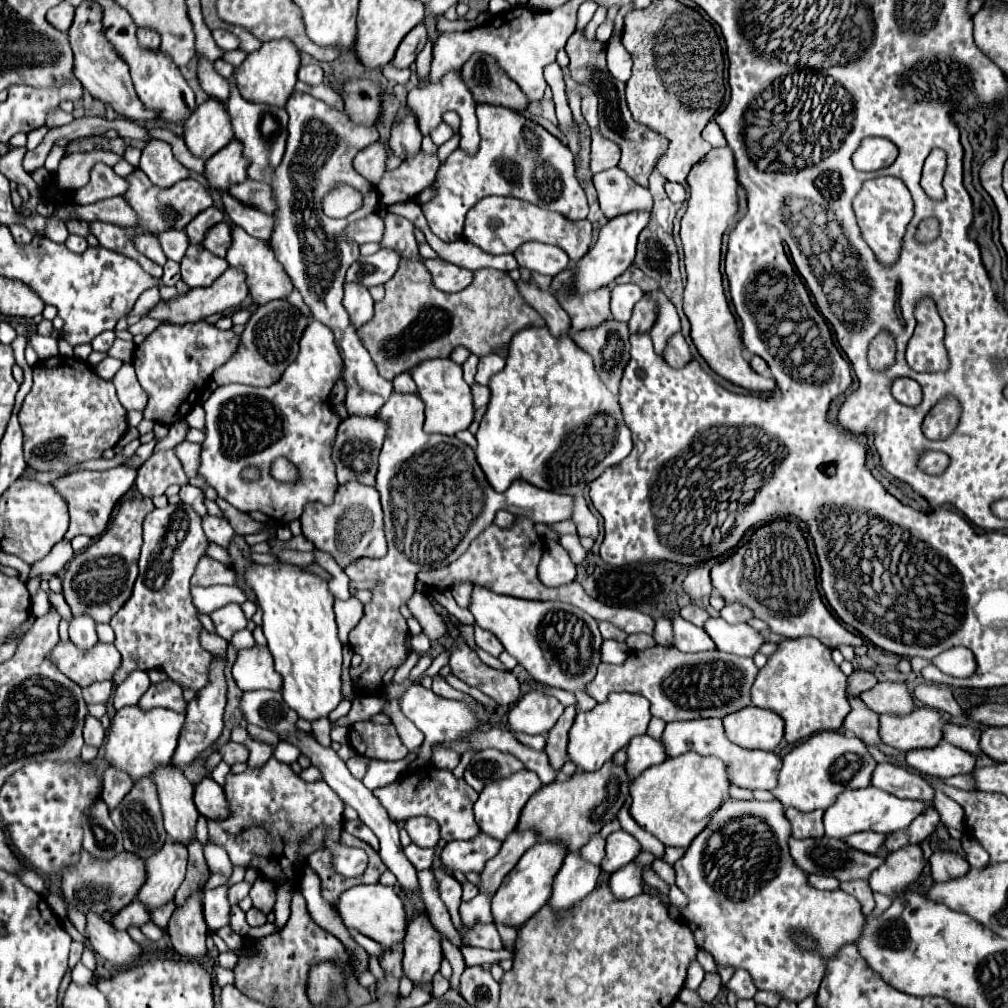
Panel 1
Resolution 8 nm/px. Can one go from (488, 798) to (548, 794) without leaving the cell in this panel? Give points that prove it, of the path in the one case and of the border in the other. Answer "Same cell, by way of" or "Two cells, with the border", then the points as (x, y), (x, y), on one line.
Two cells, with the border (516, 830), (525, 805), (542, 787), (542, 784)

